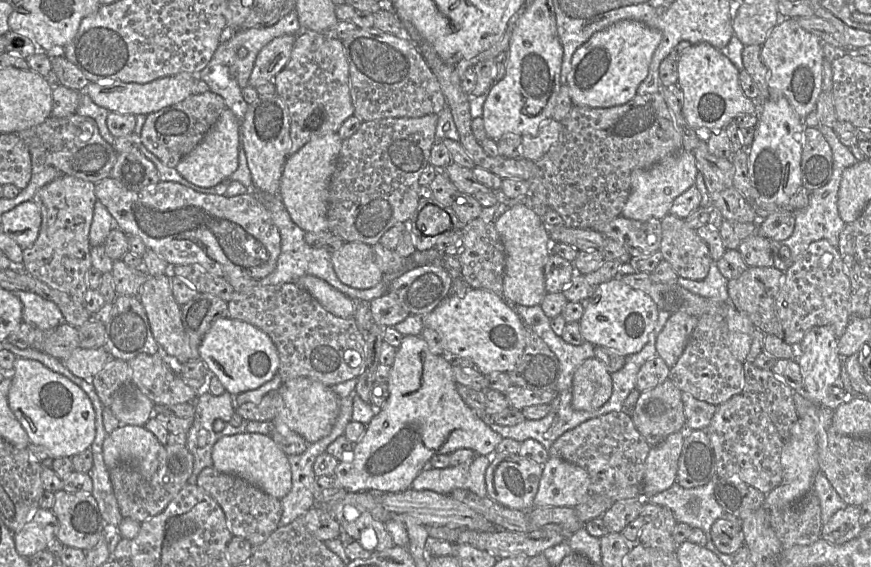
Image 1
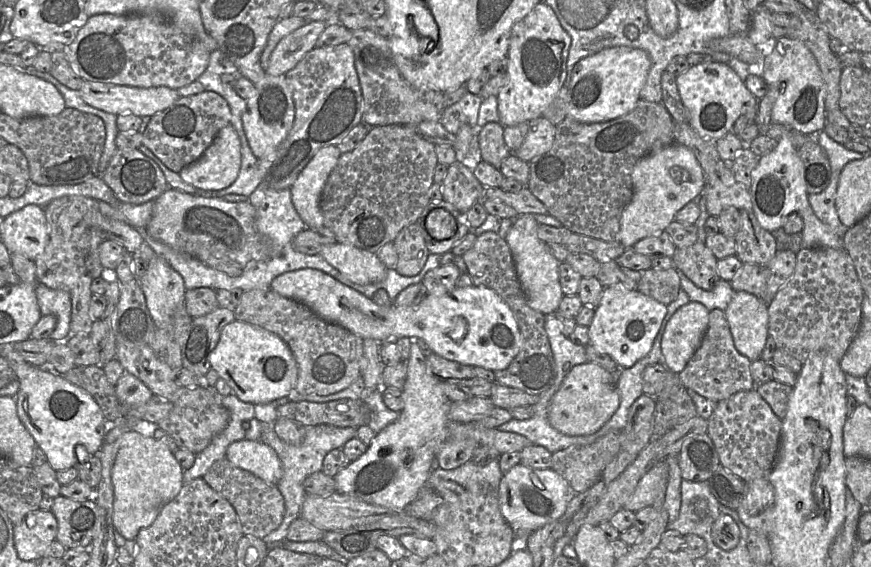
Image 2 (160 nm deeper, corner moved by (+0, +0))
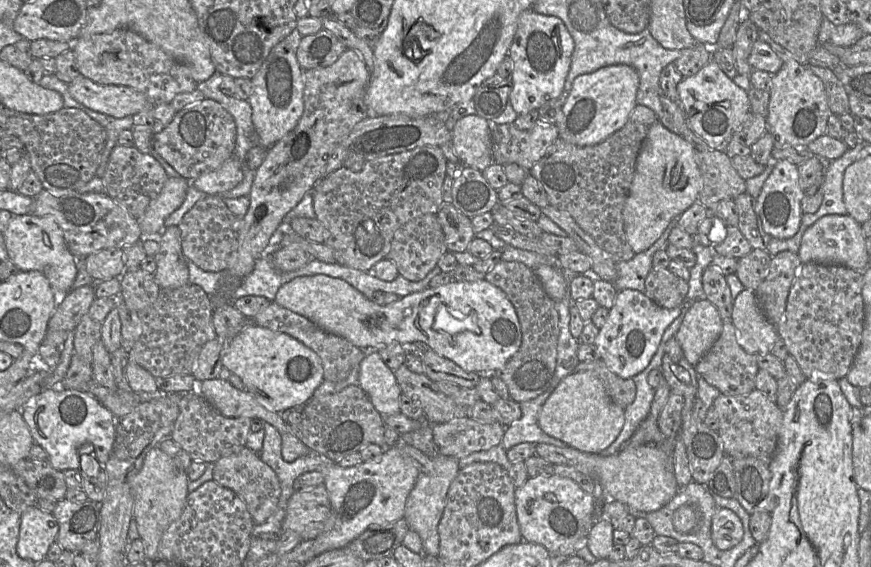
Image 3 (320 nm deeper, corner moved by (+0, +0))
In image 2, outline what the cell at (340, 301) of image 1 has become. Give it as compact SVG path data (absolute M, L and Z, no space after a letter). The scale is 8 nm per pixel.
M311 268L290 271L276 277L271 283L271 290L303 303L319 318L335 323L363 339L370 338L385 343L398 338L419 338L424 340L437 355L458 363L478 366L492 371L506 369L521 348L521 333L510 307L494 291L484 286L456 287L440 295L426 295L414 306L379 306L356 290L342 284L332 276Z

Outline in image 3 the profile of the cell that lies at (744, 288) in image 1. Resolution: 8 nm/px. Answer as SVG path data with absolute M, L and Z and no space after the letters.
M753 249L738 259L735 274L746 289L755 292L768 272L771 258L766 250Z

